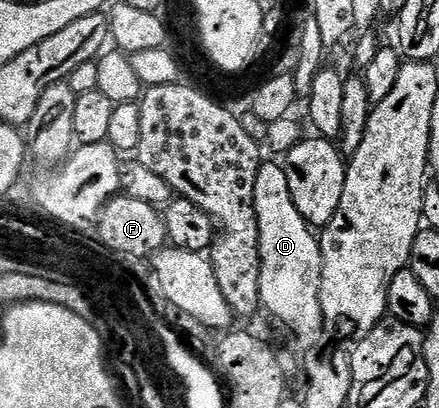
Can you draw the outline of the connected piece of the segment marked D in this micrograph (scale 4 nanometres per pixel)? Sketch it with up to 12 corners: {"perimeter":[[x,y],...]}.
{"perimeter":[[279,162],[254,181],[260,302],[321,338],[322,253]]}

